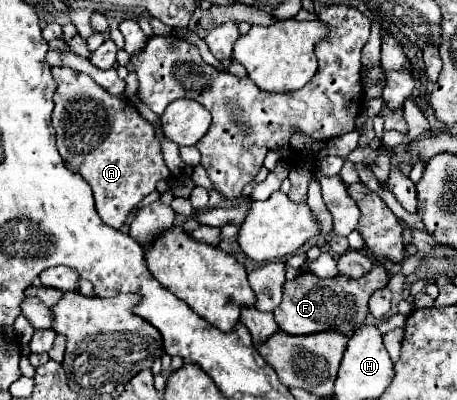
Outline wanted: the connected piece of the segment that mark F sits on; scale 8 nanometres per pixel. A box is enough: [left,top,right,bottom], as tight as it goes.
[274,265,388,337]

